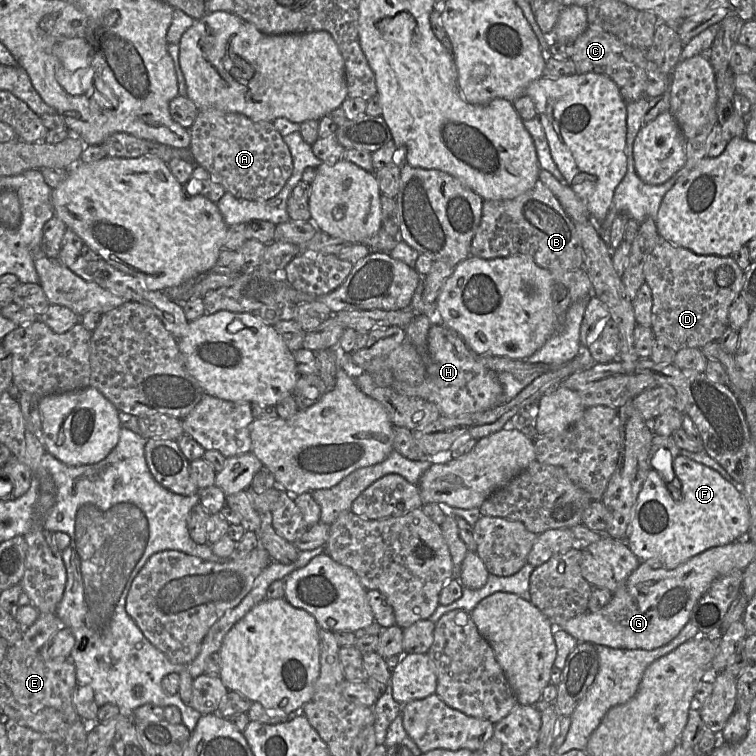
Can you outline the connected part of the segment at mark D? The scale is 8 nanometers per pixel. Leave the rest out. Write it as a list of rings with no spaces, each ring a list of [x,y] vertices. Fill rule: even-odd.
[[[659,237],[644,266],[645,282],[652,291],[652,330],[656,337],[672,341],[677,352],[682,348],[702,348],[718,341],[729,326],[729,309],[744,288],[745,271],[732,256],[699,255]]]

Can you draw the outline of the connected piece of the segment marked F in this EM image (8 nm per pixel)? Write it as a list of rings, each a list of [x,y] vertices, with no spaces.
[[[678,455],[673,478],[662,478],[651,468],[639,492],[627,544],[642,562],[653,561],[672,570],[713,547],[723,546],[749,532],[750,513],[746,498],[716,470]]]

